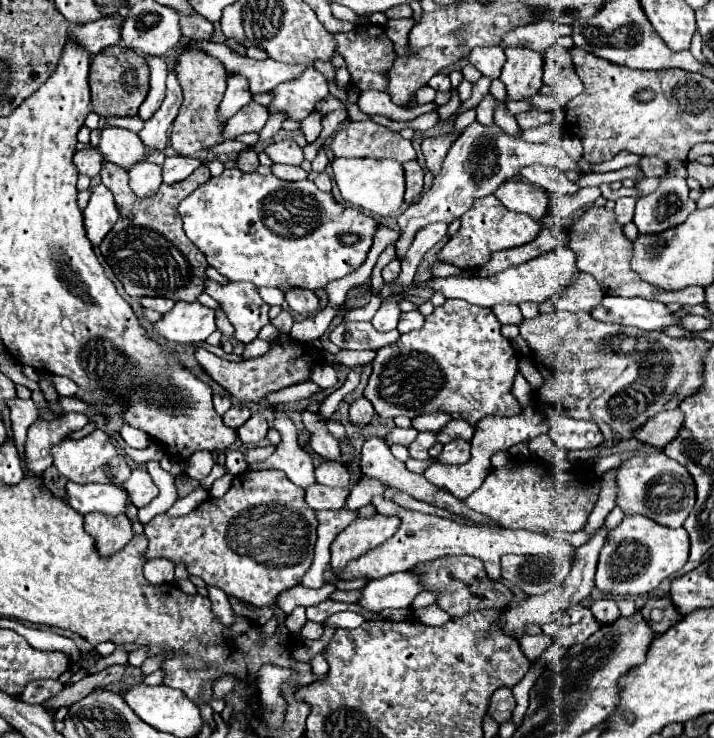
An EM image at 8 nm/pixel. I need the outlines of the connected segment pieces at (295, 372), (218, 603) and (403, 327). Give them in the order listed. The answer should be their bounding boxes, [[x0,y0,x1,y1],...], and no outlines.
[[194,341,320,403],[208,587,236,627],[398,311,424,333]]

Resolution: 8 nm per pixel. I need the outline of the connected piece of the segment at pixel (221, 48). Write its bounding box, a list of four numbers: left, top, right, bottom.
[192,41,300,95]

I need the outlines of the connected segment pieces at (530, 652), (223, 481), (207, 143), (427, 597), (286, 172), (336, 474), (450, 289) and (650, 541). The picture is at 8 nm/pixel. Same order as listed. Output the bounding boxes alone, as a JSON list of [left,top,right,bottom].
[[520,635,552,659],[210,473,234,497],[172,51,226,155],[410,591,434,611],[272,165,308,181],[314,463,350,487],[430,245,576,307],[596,515,688,595]]

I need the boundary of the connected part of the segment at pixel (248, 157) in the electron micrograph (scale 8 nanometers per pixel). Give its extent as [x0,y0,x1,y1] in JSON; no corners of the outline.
[238,151,258,171]

